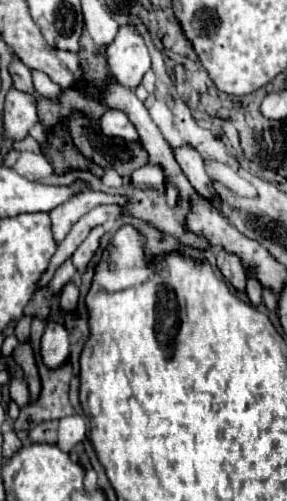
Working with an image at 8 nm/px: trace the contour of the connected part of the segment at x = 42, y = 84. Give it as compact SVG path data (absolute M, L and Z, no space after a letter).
M32 71L32 77L34 77L34 87L36 87L38 95L42 95L46 99L52 99L52 101L58 101L58 97L62 93L62 87L58 87L54 81L50 81L50 77L46 73Z

